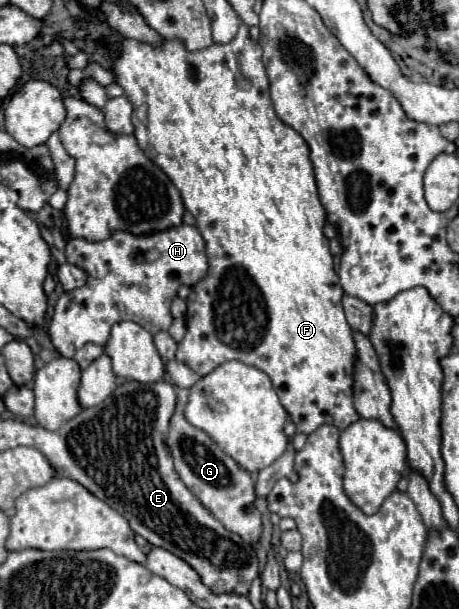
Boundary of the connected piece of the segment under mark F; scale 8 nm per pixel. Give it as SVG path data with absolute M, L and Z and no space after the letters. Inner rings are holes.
M241 25L237 37L229 41L227 45L213 43L207 49L187 51L183 41L179 39L173 39L173 41L165 39L163 45L159 47L151 47L149 43L141 43L135 39L121 39L113 55L115 55L115 61L113 61L115 81L123 87L125 97L133 105L133 127L135 127L137 143L143 149L143 153L147 153L147 157L155 161L155 165L159 165L167 173L167 177L173 181L173 185L179 189L185 209L197 219L197 227L207 245L209 273L205 279L201 279L199 283L191 287L191 295L187 297L187 333L177 347L177 355L175 355L177 361L183 361L187 367L195 369L195 373L203 377L211 373L215 367L219 367L221 363L237 359L269 375L273 389L279 395L281 405L285 407L285 411L291 415L293 423L297 425L297 431L309 435L319 425L325 425L325 423L335 423L341 431L347 429L351 423L359 419L353 407L353 365L355 365L353 331L347 325L347 319L341 307L343 289L339 285L337 273L333 271L333 255L329 251L329 241L323 235L325 211L323 211L323 205L319 203L313 165L309 161L309 147L295 129L279 121L279 117L275 115L273 101L269 97L269 77L261 61L261 55L263 55L261 45L249 37L249 27Z

